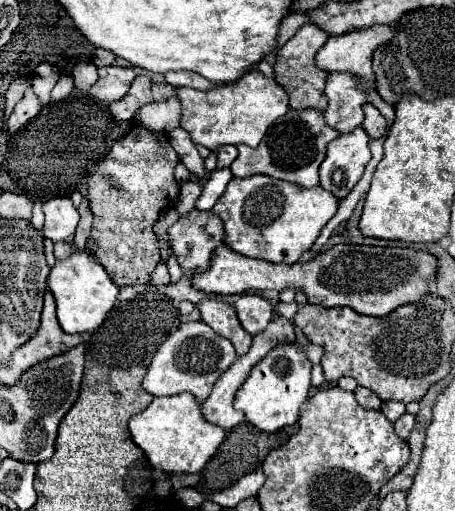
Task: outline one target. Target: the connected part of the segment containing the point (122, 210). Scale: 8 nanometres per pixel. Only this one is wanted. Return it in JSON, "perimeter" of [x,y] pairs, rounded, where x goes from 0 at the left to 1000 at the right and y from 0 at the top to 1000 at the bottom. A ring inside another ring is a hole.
{"perimeter":[[[319,247],[288,250],[248,278],[218,329],[191,348],[191,391],[204,415],[200,470],[209,470],[209,509],[235,521],[248,552],[266,560],[327,556],[341,521],[354,509],[336,438],[358,411],[385,403],[393,360],[380,344],[393,305],[371,282],[363,258],[332,258]]]}

